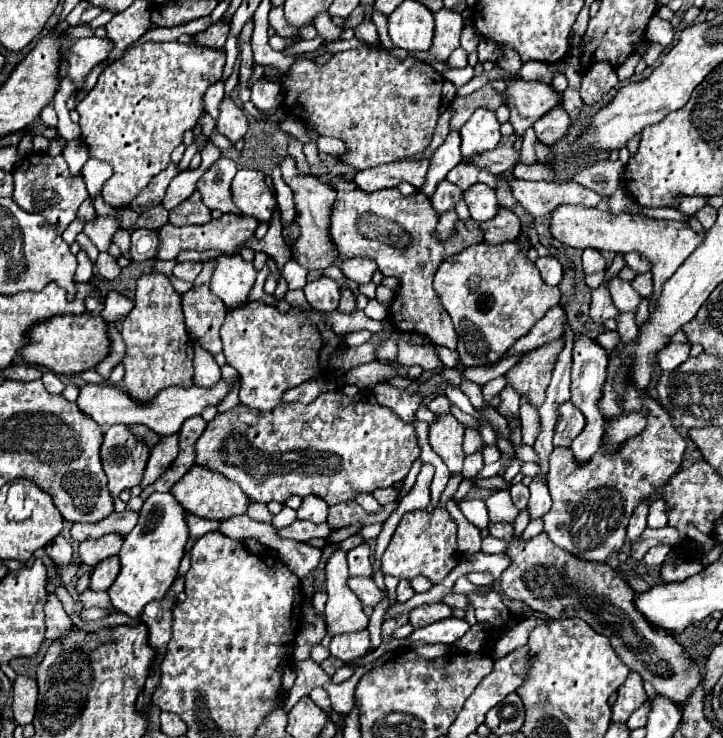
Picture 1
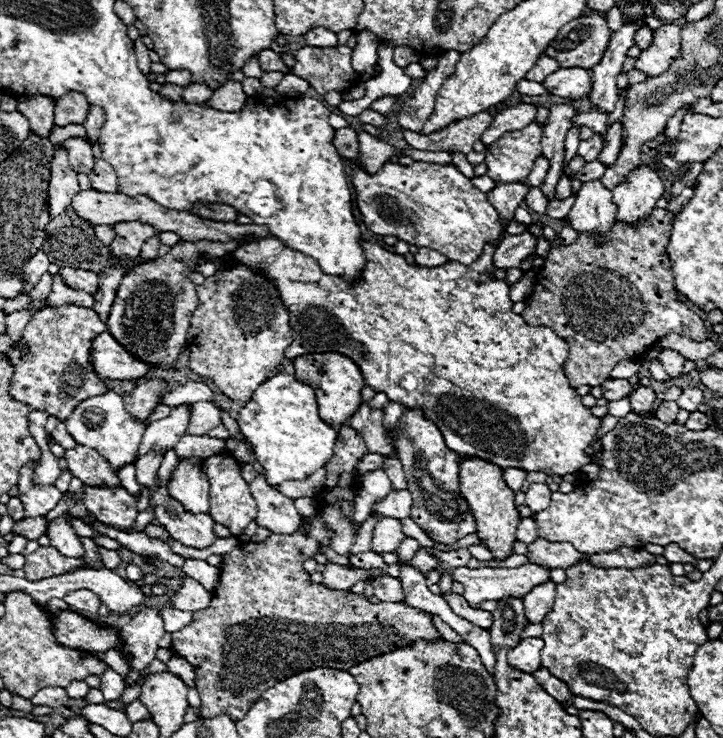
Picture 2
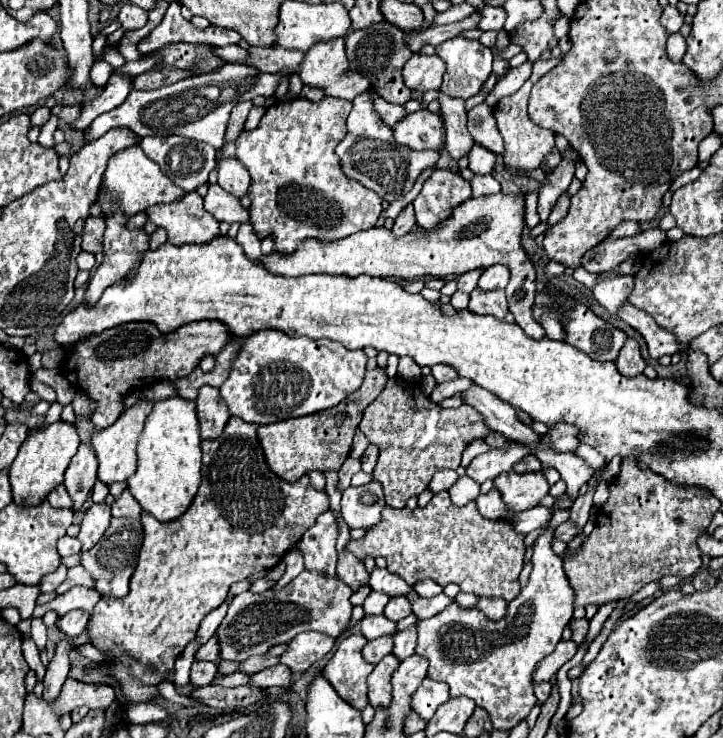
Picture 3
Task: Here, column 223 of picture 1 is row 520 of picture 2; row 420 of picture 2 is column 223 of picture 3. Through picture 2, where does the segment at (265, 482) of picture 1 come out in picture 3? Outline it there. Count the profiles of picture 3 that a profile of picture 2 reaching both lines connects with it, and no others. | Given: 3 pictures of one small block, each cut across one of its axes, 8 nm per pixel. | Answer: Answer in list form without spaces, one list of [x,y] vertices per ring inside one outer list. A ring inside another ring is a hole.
[[[202,386],[196,398],[196,414],[200,420],[202,440],[220,438],[226,422],[230,420],[230,412],[226,402],[222,402],[218,388]]]

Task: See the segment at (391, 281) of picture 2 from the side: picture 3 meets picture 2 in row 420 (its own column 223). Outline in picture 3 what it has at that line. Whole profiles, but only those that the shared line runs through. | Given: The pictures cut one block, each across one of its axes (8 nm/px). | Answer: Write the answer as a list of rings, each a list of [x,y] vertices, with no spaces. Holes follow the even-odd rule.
[[[230,418],[218,440],[202,442],[202,484],[194,502],[182,518],[170,524],[162,524],[146,512],[142,514],[146,536],[136,570],[130,578],[128,596],[100,598],[90,616],[86,628],[88,642],[106,654],[106,662],[112,666],[112,676],[122,690],[122,698],[130,704],[158,698],[160,692],[156,686],[164,682],[166,674],[174,668],[176,658],[196,638],[202,618],[226,600],[230,586],[262,570],[274,568],[300,542],[302,534],[314,526],[316,518],[330,508],[328,494],[324,490],[314,490],[308,476],[290,484],[270,472],[256,430],[256,424],[248,424],[242,418]]]

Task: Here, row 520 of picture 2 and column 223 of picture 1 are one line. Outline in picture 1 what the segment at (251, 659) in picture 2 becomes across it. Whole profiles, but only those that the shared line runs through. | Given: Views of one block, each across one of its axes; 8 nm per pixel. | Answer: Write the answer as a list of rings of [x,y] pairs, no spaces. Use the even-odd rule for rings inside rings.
[[[200,284],[182,296],[182,310],[194,340],[210,354],[218,354],[222,350],[220,326],[228,312],[224,302],[210,292],[208,284]]]

